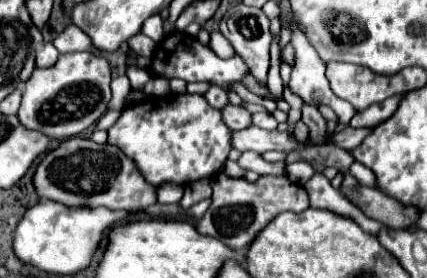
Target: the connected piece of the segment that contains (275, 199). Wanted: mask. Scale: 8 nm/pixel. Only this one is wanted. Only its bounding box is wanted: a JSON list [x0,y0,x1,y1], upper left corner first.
[196,173,308,251]

